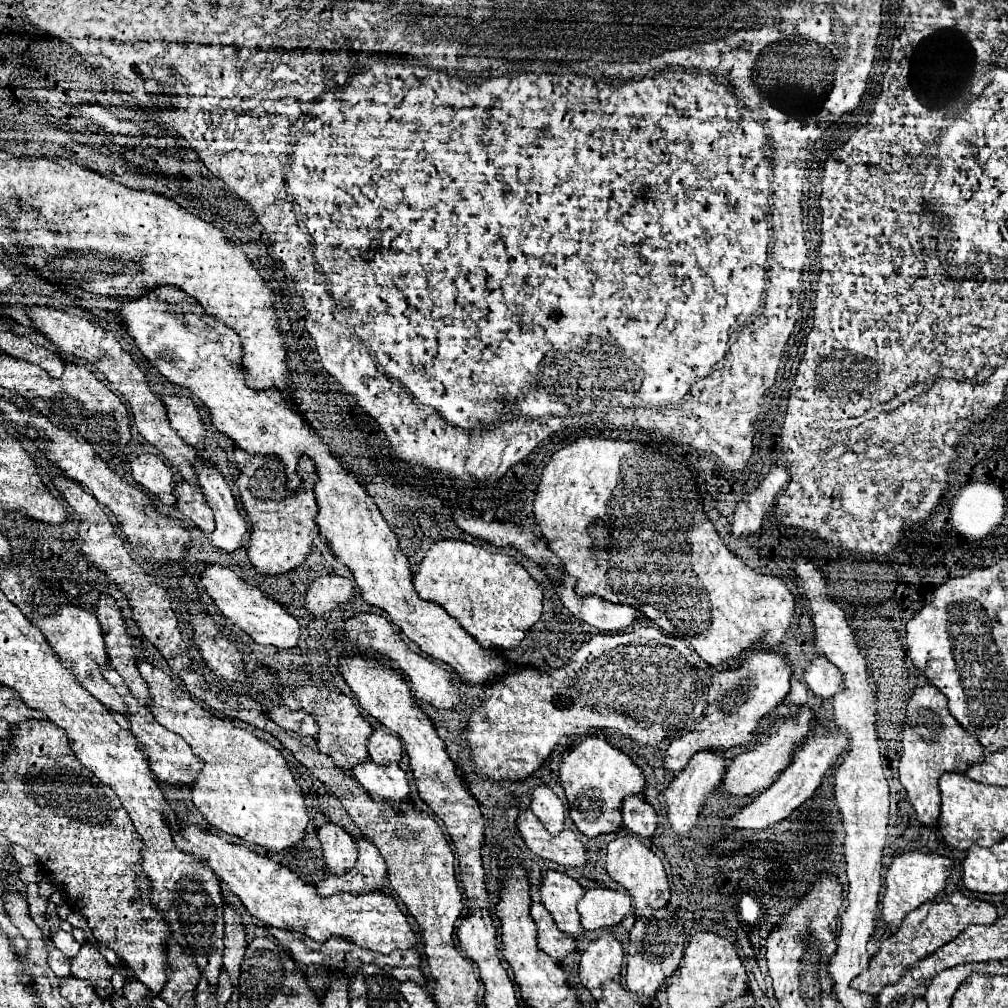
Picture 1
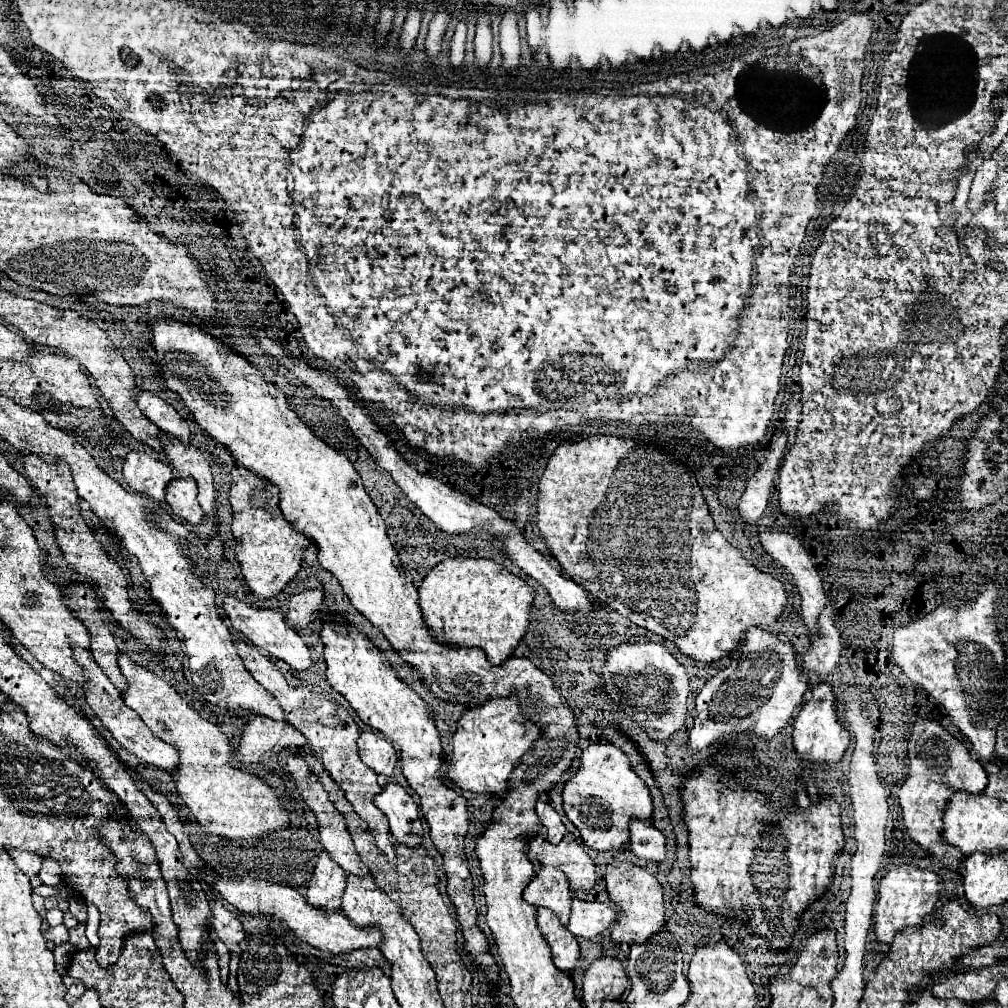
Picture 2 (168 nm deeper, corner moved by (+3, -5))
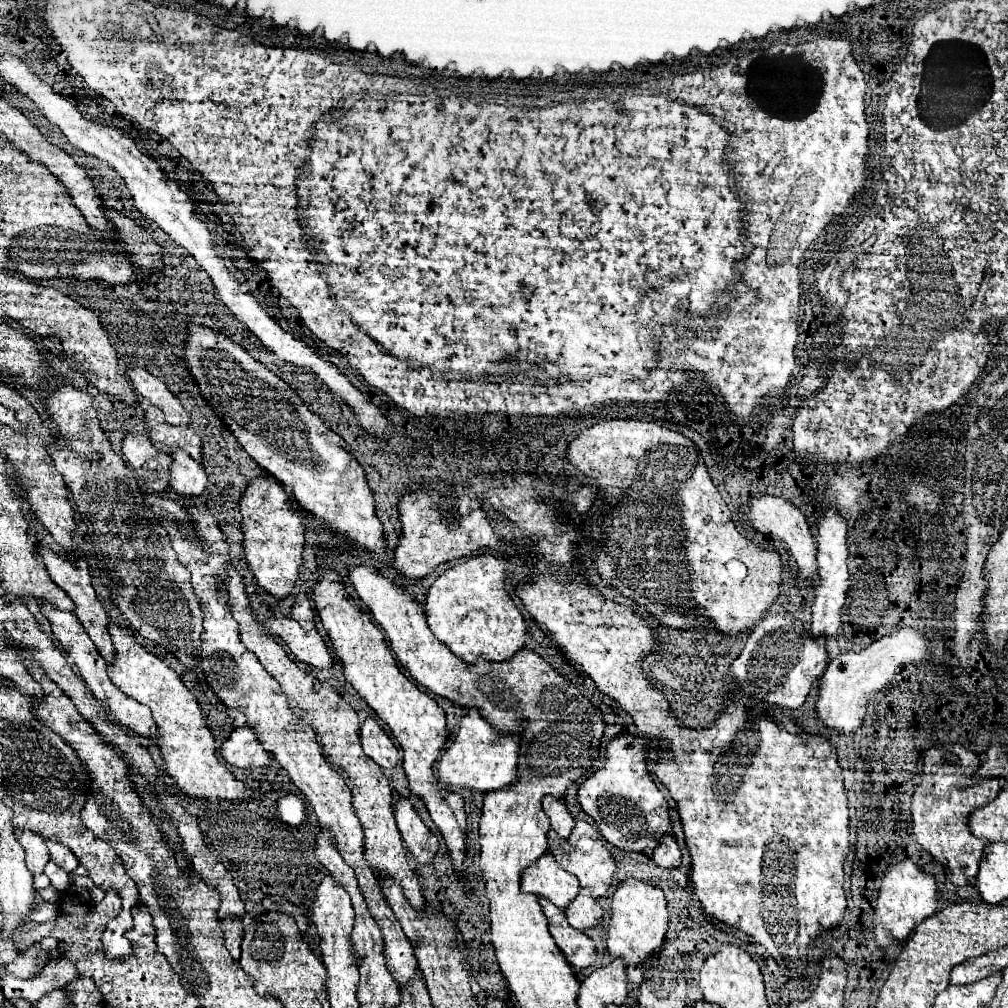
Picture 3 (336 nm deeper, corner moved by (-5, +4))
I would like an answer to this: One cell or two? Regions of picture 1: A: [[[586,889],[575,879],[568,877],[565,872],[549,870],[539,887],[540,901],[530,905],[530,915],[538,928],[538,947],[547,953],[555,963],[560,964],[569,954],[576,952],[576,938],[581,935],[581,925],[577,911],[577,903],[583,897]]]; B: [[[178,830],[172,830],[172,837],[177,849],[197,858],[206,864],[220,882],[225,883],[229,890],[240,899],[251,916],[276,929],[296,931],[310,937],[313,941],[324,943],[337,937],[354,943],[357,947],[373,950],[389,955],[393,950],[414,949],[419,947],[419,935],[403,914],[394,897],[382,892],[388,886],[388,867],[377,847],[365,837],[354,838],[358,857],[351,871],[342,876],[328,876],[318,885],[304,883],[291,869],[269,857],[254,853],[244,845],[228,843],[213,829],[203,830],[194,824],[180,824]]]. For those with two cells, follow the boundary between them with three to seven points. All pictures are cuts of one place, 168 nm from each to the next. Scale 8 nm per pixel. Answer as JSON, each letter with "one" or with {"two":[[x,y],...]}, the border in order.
{"A":{"two":[[539,902],[550,914],[555,924],[575,938]]},"B":{"two":[[316,886],[315,888],[324,895],[340,892],[363,893],[375,890],[381,892]]}}

